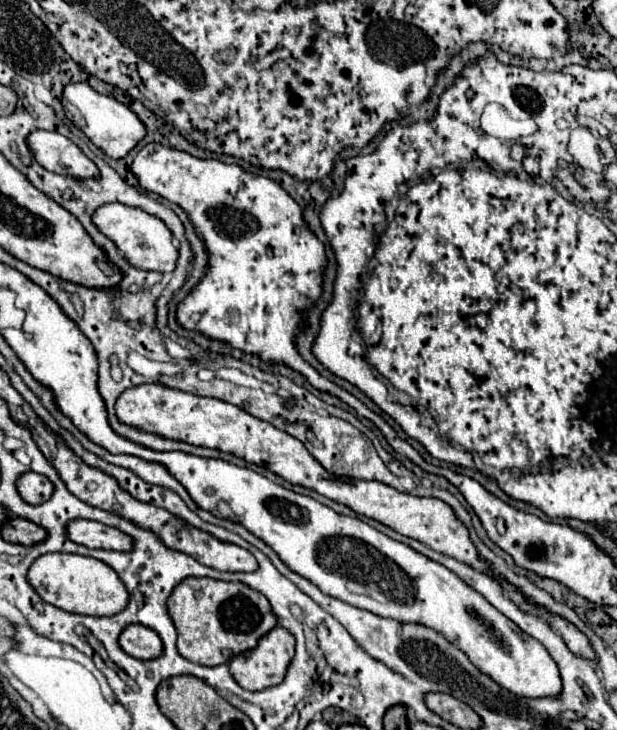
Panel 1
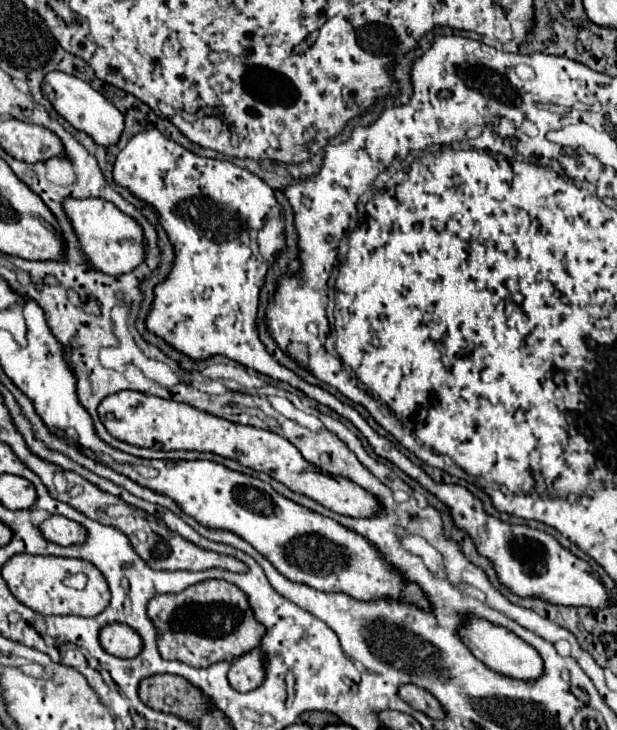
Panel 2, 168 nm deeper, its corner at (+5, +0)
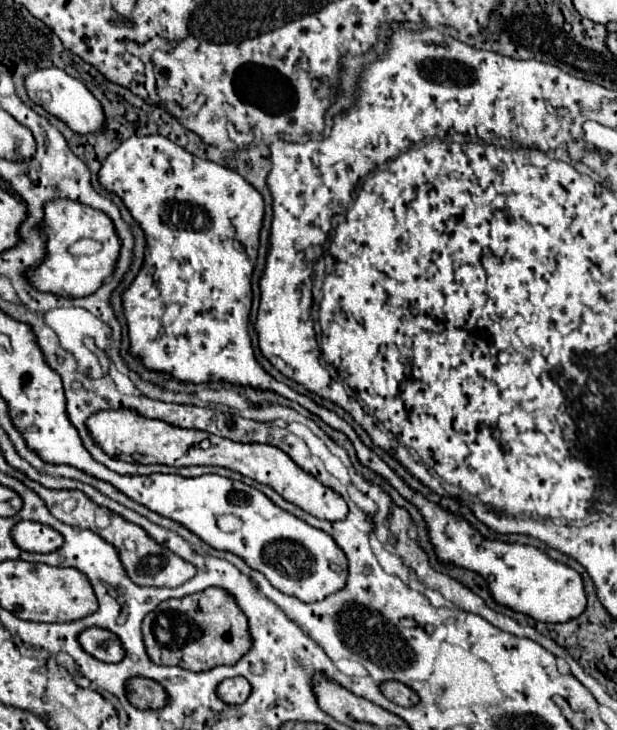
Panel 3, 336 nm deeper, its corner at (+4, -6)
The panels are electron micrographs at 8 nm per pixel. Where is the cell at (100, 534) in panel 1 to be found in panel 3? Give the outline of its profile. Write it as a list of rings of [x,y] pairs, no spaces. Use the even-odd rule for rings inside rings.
[[[19,521],[11,529],[15,545],[29,553],[51,553],[61,547],[61,535],[51,527],[45,527],[35,521]]]

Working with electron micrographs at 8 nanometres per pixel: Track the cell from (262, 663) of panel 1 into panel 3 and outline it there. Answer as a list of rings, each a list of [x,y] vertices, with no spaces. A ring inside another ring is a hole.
[[[235,677],[235,679],[223,679],[217,685],[217,695],[223,703],[227,705],[241,705],[251,693],[249,681],[245,677]]]

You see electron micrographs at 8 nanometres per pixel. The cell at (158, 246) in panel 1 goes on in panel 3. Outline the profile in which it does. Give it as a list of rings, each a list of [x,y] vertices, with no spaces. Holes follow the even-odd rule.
[[[53,199],[43,207],[41,229],[47,237],[45,259],[23,273],[37,291],[75,299],[95,293],[101,283],[111,277],[121,241],[117,239],[115,227],[109,223],[109,217],[103,211],[85,207],[71,199]]]

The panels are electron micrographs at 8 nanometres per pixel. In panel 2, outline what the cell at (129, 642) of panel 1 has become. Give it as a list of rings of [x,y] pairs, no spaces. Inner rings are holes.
[[[124,623],[106,625],[100,631],[100,643],[114,657],[136,657],[142,651],[142,637]]]

